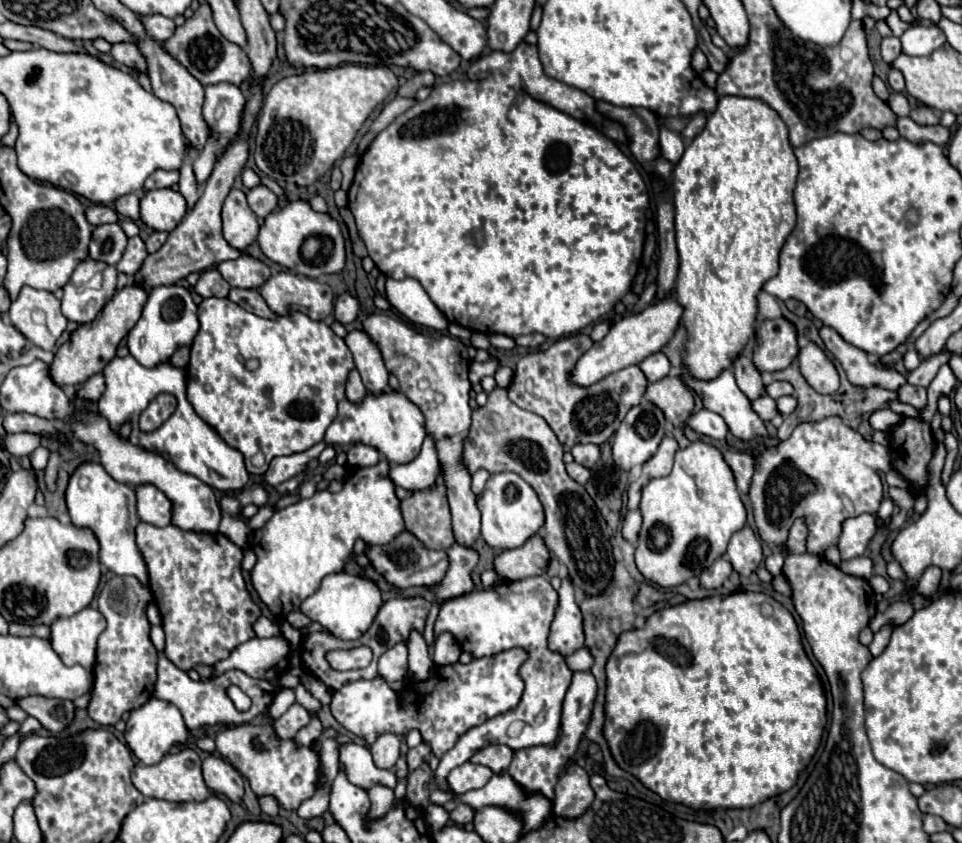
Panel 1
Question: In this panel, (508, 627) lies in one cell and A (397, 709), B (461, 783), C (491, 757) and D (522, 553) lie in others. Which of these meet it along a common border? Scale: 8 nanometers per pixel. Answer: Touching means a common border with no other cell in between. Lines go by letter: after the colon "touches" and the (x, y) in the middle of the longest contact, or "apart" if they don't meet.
A: touches (501, 713)
B: touches (450, 772)
C: touches (489, 745)
D: touches (525, 577)

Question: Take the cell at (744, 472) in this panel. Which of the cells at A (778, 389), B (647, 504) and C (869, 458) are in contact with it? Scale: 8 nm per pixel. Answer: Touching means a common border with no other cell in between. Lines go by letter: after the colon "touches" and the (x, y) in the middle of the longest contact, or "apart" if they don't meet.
A: apart
B: touches (730, 470)
C: touches (751, 477)

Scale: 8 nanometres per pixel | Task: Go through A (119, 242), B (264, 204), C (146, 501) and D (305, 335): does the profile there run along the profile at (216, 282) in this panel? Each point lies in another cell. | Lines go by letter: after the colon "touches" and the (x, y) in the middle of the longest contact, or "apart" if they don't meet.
A: apart
B: apart
C: apart
D: touches (216, 297)

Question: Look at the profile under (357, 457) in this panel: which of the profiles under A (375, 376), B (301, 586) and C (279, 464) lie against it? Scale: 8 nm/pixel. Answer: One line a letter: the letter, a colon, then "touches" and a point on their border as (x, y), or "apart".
A: apart
B: touches (366, 466)
C: apart

